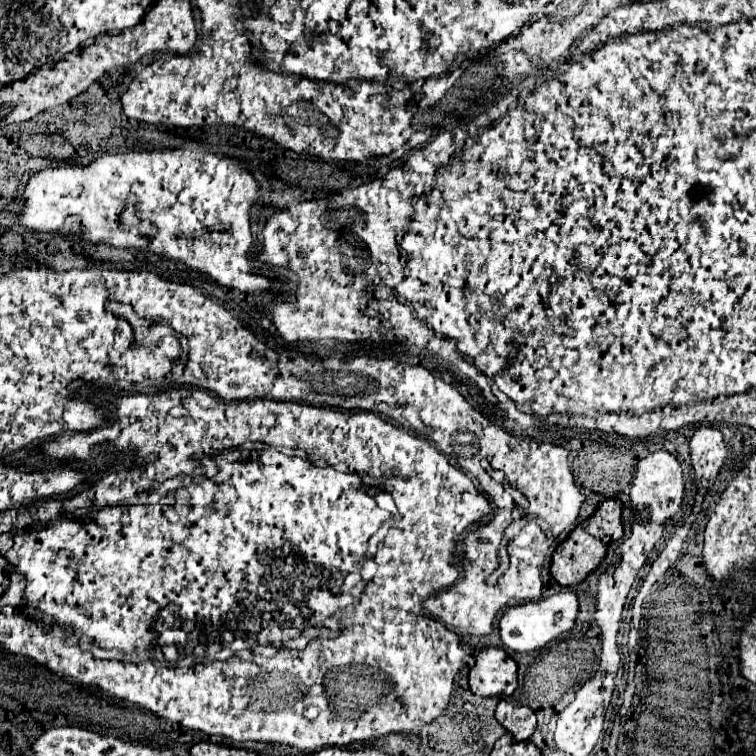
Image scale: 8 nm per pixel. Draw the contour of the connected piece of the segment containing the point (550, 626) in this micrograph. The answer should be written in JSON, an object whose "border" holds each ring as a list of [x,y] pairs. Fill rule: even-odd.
{"border":[[[573,592],[555,594],[555,596],[549,596],[549,598],[541,598],[537,602],[527,602],[527,604],[509,608],[501,616],[499,634],[501,634],[503,644],[509,650],[533,652],[533,650],[545,648],[549,642],[559,638],[563,632],[569,632],[575,626],[577,612],[579,612],[579,602],[577,602],[577,596]]]}

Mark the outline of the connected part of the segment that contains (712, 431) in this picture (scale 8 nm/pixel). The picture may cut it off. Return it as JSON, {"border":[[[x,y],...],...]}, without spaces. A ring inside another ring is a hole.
{"border":[[[711,426],[699,428],[693,434],[689,448],[691,448],[691,464],[695,472],[697,489],[713,486],[729,454],[723,442],[723,434]]]}

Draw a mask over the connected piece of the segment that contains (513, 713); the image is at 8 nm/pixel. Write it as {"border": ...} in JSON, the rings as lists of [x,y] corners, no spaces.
{"border":[[[501,700],[497,704],[497,710],[495,710],[495,718],[499,720],[499,724],[513,734],[513,738],[517,742],[521,740],[529,740],[531,734],[535,732],[535,712],[527,706],[521,706],[521,704],[513,704],[513,702],[507,702],[507,700]]]}

